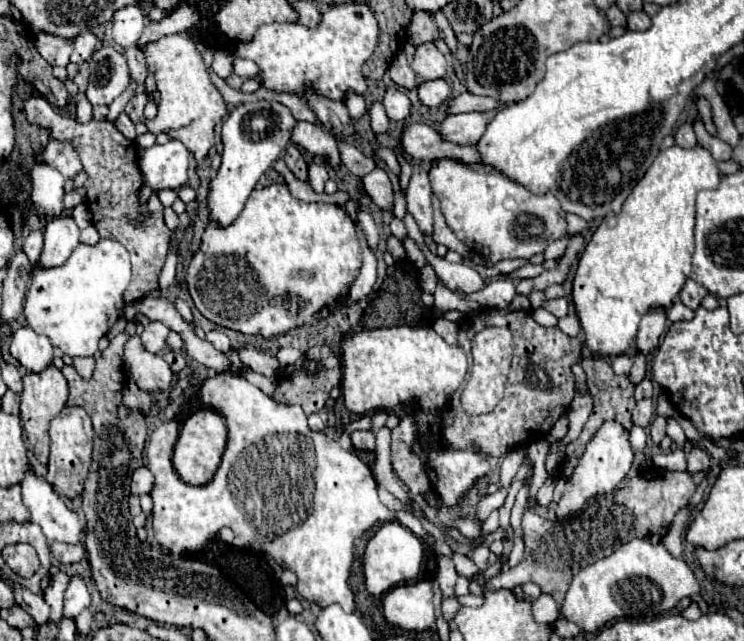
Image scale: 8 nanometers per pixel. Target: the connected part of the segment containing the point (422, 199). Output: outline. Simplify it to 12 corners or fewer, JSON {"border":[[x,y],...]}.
{"border":[[413,168],[405,190],[407,212],[423,234],[433,234],[427,172]]}

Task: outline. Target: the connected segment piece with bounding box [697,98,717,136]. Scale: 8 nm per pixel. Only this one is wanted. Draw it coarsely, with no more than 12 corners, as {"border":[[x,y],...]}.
{"border":[[705,98],[697,102],[707,132],[715,136],[711,106]]}

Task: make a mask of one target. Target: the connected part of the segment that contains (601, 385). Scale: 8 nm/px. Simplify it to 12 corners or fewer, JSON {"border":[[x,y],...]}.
{"border":[[599,356],[581,360],[593,412],[565,448],[559,474],[573,474],[587,442],[603,422],[631,430],[635,408],[627,376]]}

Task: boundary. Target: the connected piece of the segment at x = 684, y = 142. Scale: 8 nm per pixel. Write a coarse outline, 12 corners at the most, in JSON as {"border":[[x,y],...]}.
{"border":[[689,122],[675,132],[675,144],[681,148],[697,146],[693,126]]}

